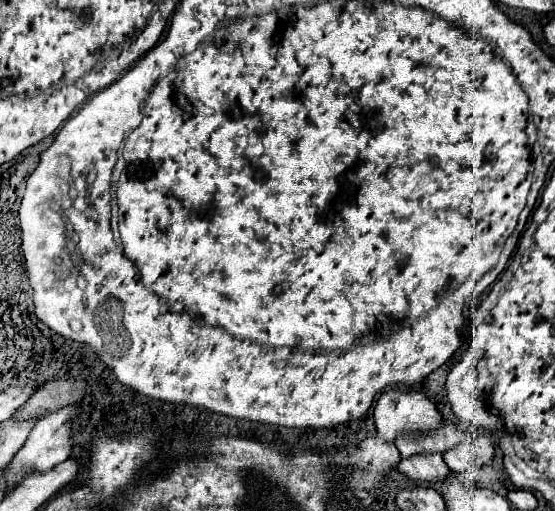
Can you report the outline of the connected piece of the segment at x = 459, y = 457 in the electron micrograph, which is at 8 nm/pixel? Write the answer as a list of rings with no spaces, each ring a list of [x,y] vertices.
[[[473,433],[471,437],[473,437],[471,441],[465,441],[457,449],[447,451],[443,455],[443,459],[451,471],[463,473],[469,467],[483,467],[495,457],[495,447],[489,437],[479,435],[479,433]]]

